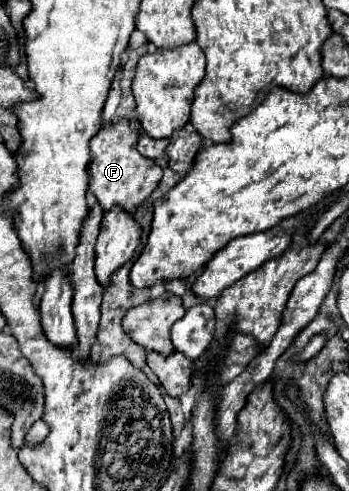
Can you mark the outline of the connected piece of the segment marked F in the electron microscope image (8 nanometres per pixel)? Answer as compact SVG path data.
M116 119L108 125L102 125L102 129L90 141L90 191L96 195L104 211L114 205L122 205L128 213L134 213L136 207L150 197L162 179L162 169L156 165L156 161L142 157L136 151L138 139L140 133L130 129L130 119Z

